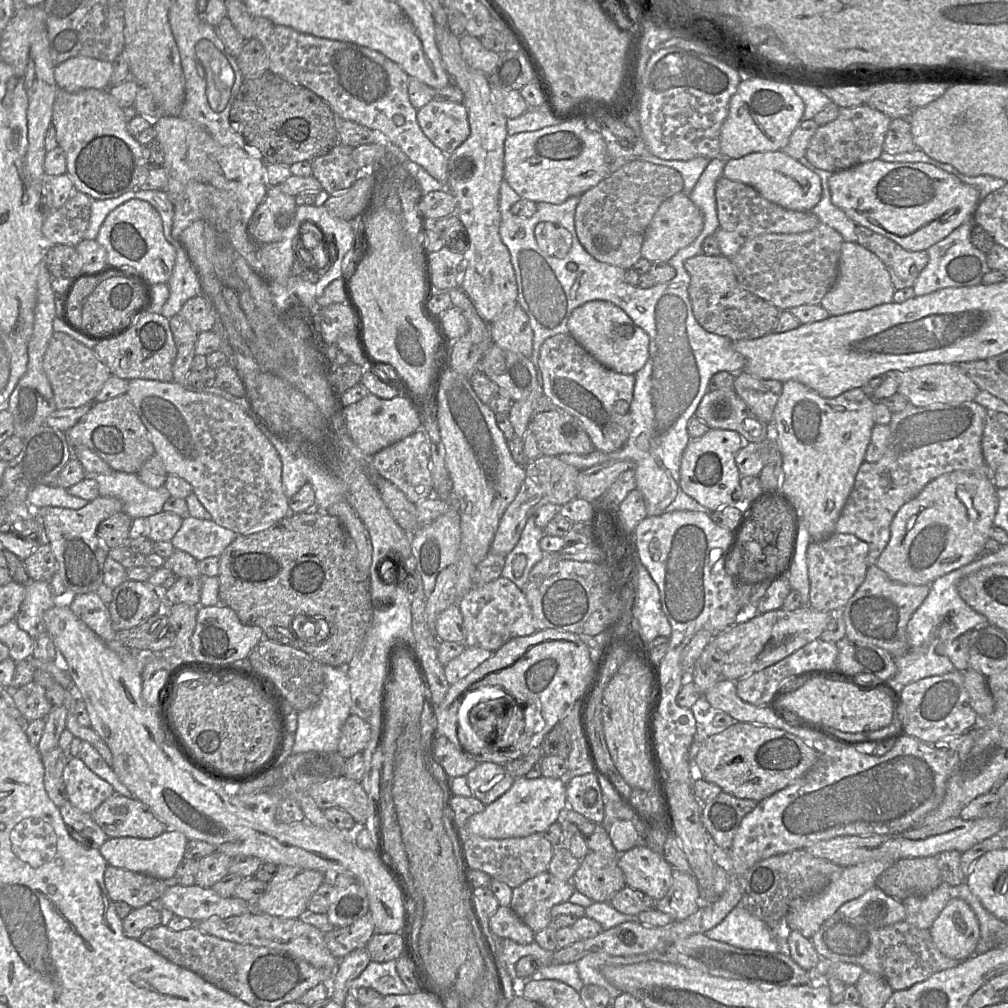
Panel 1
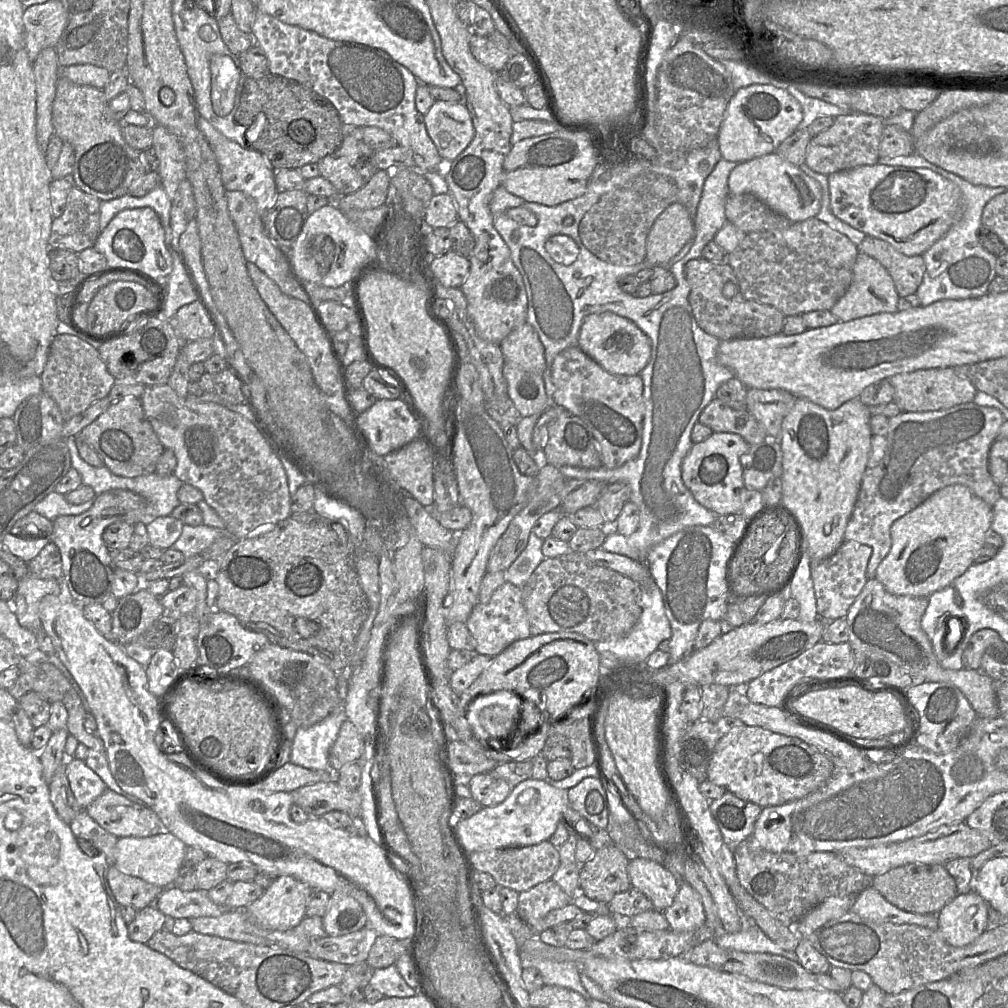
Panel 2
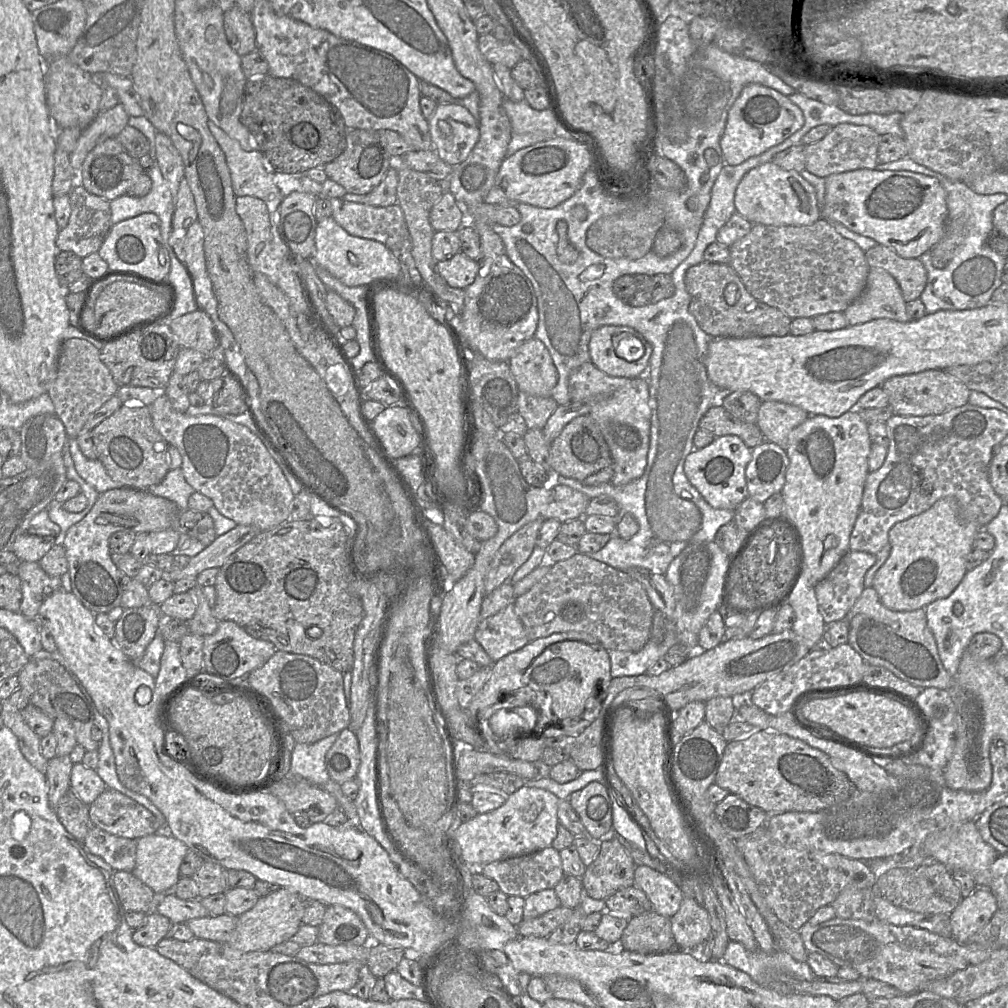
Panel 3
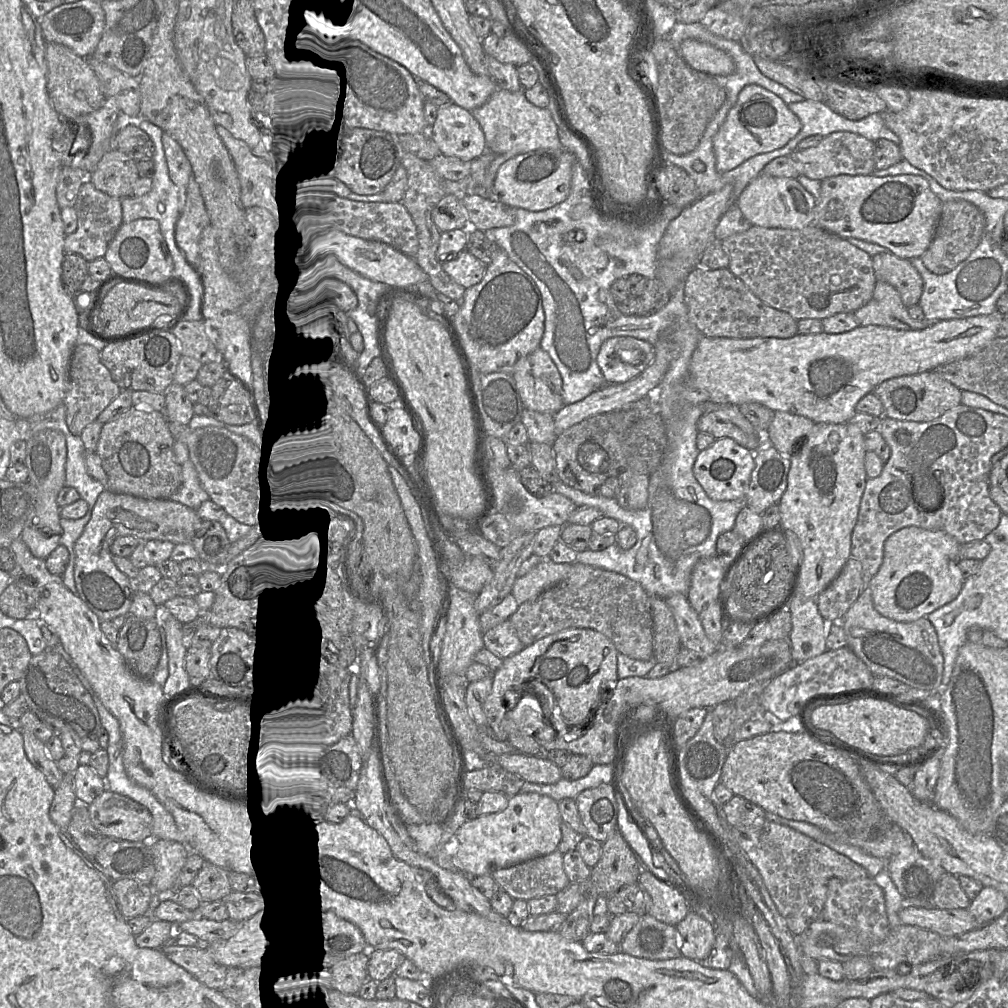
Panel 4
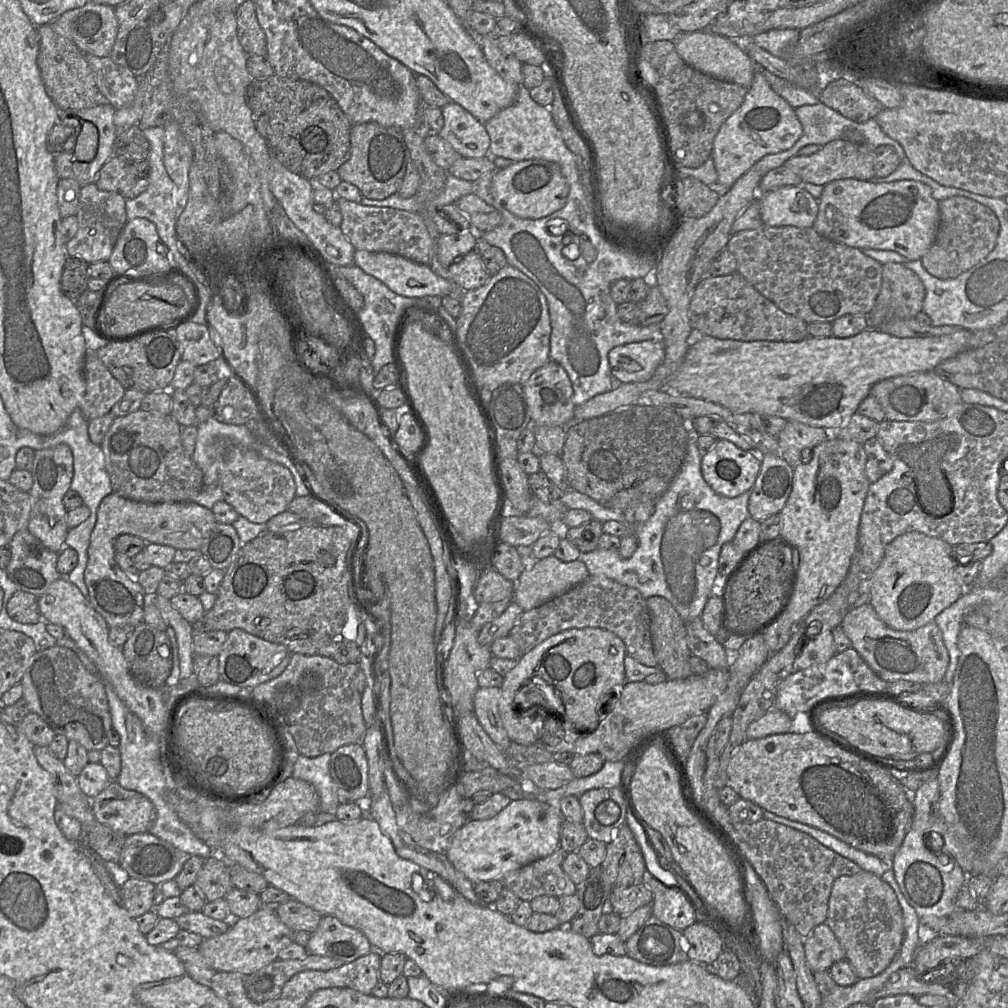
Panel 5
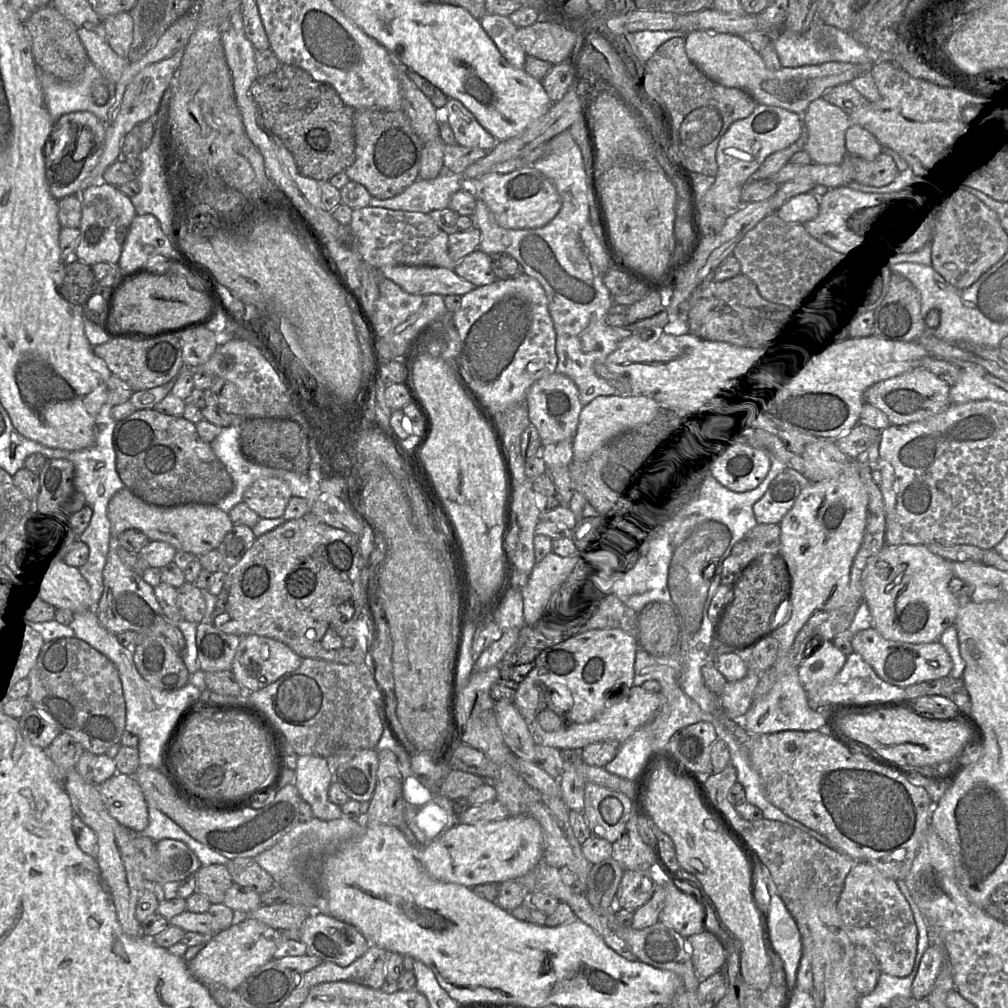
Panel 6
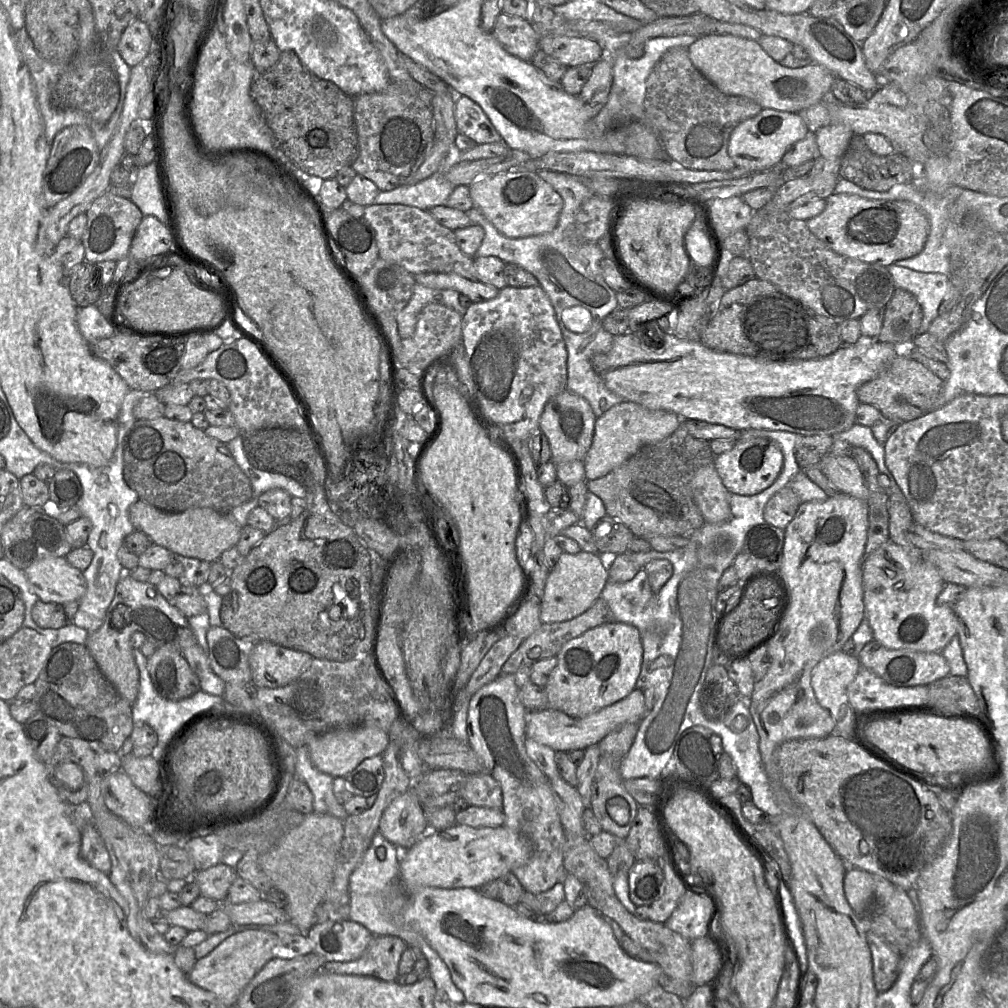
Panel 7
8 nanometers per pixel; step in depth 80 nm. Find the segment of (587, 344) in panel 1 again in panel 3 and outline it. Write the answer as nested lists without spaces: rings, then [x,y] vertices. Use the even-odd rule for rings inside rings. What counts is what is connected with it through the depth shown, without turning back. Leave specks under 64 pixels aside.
[[[606,325],[592,333],[589,341],[589,354],[593,364],[607,375],[636,378],[647,368],[652,347],[639,332],[630,327]]]

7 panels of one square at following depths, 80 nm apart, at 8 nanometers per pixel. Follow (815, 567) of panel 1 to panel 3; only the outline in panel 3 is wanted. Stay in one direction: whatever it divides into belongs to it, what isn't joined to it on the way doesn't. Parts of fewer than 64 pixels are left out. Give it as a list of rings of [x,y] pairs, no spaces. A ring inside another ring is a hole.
[[[849,550],[829,574],[815,585],[818,608],[826,624],[846,620],[849,611],[865,589],[865,574],[874,563],[873,554]]]

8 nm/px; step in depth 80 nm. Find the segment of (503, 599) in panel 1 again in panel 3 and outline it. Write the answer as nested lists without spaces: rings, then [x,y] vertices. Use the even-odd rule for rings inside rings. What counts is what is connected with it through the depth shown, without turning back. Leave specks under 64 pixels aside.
[[[514,604],[493,616],[480,619],[475,640],[494,662],[529,642],[524,626],[515,613]]]

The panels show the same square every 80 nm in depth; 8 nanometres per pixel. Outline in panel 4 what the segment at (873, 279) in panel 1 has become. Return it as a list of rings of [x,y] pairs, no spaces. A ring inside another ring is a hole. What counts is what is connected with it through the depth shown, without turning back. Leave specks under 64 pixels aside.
[[[877,280],[871,300],[854,312],[860,326],[877,325],[897,330],[916,331],[933,323],[911,318],[899,292],[890,284]]]

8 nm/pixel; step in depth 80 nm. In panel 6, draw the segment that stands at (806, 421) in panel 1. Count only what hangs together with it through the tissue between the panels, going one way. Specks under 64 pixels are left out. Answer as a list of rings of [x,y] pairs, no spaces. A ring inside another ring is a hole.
[[[860,458],[851,459],[850,465],[837,478],[818,482],[809,482],[801,492],[788,513],[780,522],[780,555],[786,563],[790,576],[789,620],[780,626],[773,637],[778,641],[777,656],[785,656],[794,640],[807,622],[817,611],[834,610],[846,601],[849,590],[850,574],[853,561],[864,539],[870,496],[859,475]]]

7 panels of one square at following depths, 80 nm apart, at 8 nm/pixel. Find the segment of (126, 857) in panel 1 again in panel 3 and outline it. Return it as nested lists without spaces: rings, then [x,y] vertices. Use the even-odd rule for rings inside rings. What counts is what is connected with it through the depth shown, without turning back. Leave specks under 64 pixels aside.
[[[167,831],[133,840],[136,840],[133,875],[157,895],[174,894],[188,846]]]

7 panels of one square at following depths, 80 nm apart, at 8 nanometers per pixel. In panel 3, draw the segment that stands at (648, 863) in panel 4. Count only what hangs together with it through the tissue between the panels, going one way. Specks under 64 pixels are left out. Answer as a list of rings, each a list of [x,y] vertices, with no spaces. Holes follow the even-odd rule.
[[[608,791],[612,802],[612,820],[613,828],[617,834],[622,836],[628,842],[634,844],[644,853],[648,853],[646,841],[642,833],[641,827],[631,819],[626,808],[625,800],[620,792],[613,793]]]

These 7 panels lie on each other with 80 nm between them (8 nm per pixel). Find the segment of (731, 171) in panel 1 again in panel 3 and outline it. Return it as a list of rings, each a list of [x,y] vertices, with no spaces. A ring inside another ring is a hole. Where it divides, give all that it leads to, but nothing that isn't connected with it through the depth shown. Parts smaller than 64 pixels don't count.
[[[772,161],[753,168],[743,177],[735,191],[734,204],[736,213],[752,224],[807,226],[821,218],[814,187],[799,172],[784,170]]]

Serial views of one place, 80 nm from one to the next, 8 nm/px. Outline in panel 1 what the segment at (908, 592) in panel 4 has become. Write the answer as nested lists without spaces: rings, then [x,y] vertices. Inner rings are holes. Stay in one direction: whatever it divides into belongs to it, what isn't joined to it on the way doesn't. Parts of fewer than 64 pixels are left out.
[[[953,471],[932,480],[894,516],[890,525],[890,539],[876,562],[877,567],[895,582],[930,585],[937,578],[970,564],[978,558],[989,539],[998,505],[996,489],[991,476],[976,476],[965,471]]]

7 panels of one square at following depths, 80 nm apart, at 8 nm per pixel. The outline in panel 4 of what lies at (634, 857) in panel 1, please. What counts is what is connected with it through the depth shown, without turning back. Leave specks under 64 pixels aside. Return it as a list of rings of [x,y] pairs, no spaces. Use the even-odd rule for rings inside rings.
[[[642,870],[638,883],[651,897],[649,913],[656,919],[676,926],[690,911],[690,902],[670,884],[649,870]]]

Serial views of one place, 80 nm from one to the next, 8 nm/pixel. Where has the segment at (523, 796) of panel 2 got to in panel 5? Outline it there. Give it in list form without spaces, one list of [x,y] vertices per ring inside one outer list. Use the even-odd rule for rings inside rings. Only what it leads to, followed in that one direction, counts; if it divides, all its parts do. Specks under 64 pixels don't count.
[[[515,799],[497,815],[468,820],[456,831],[445,854],[448,861],[473,883],[501,880],[510,871],[551,855],[559,848],[562,814],[558,803]]]

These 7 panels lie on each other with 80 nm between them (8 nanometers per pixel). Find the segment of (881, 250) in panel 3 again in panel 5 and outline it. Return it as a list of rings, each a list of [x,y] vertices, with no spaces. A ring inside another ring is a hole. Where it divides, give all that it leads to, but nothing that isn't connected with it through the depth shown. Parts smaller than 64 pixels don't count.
[[[887,263],[882,267],[882,287],[880,294],[877,297],[876,305],[868,314],[868,327],[871,323],[871,328],[877,329],[878,326],[893,319],[910,319],[922,310],[925,297],[925,289],[919,276],[907,268],[903,263]]]

